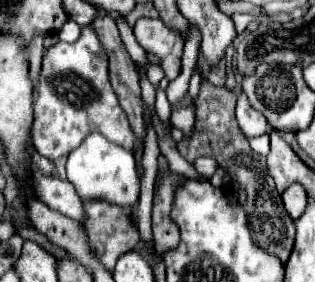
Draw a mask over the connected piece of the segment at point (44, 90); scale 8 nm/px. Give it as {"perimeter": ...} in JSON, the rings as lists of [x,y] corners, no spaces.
{"perimeter":[[[92,25],[82,27],[82,35],[74,43],[56,43],[42,61],[38,97],[34,101],[34,123],[32,123],[32,145],[36,151],[50,161],[74,151],[82,139],[98,131],[108,141],[118,143],[126,149],[138,145],[128,125],[126,113],[120,109],[116,93],[112,93],[108,77],[108,55],[96,37]]]}

